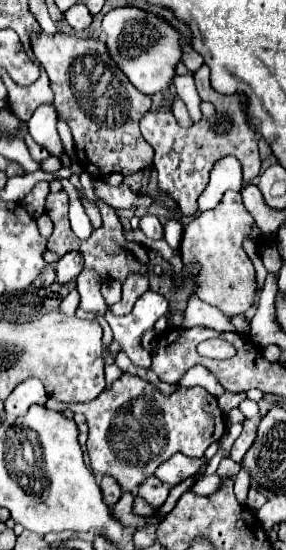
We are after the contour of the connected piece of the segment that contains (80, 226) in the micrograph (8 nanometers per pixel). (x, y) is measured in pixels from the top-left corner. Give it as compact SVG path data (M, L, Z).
M59 179L59 181L63 185L63 189L69 193L69 221L71 221L71 229L73 229L73 233L77 233L77 237L85 239L93 231L91 221L89 221L83 205L81 205L81 201L77 197L77 191L71 185L71 181L69 179Z

